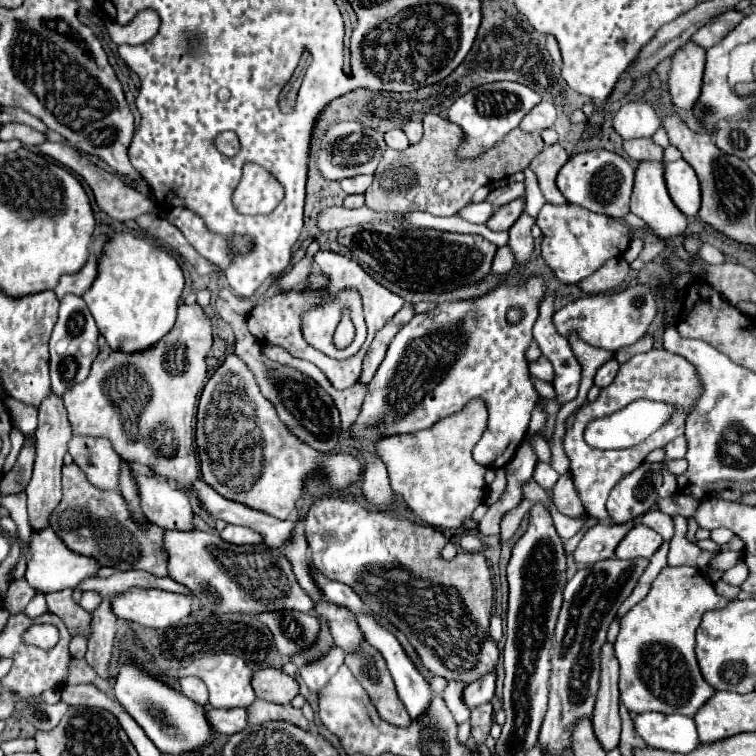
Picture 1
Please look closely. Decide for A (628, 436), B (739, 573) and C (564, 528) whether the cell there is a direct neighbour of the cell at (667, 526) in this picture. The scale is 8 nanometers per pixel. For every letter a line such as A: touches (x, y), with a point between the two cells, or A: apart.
A: apart
B: apart
C: apart

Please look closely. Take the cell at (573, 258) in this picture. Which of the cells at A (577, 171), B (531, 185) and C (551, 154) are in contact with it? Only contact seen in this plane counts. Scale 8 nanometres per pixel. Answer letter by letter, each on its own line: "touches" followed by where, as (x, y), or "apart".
A: touches (594, 211)
B: touches (539, 209)
C: touches (555, 203)

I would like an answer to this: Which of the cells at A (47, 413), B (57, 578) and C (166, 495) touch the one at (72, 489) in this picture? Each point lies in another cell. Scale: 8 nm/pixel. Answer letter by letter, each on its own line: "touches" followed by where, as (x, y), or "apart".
A: touches (61, 496)
B: touches (72, 548)
C: touches (157, 526)

